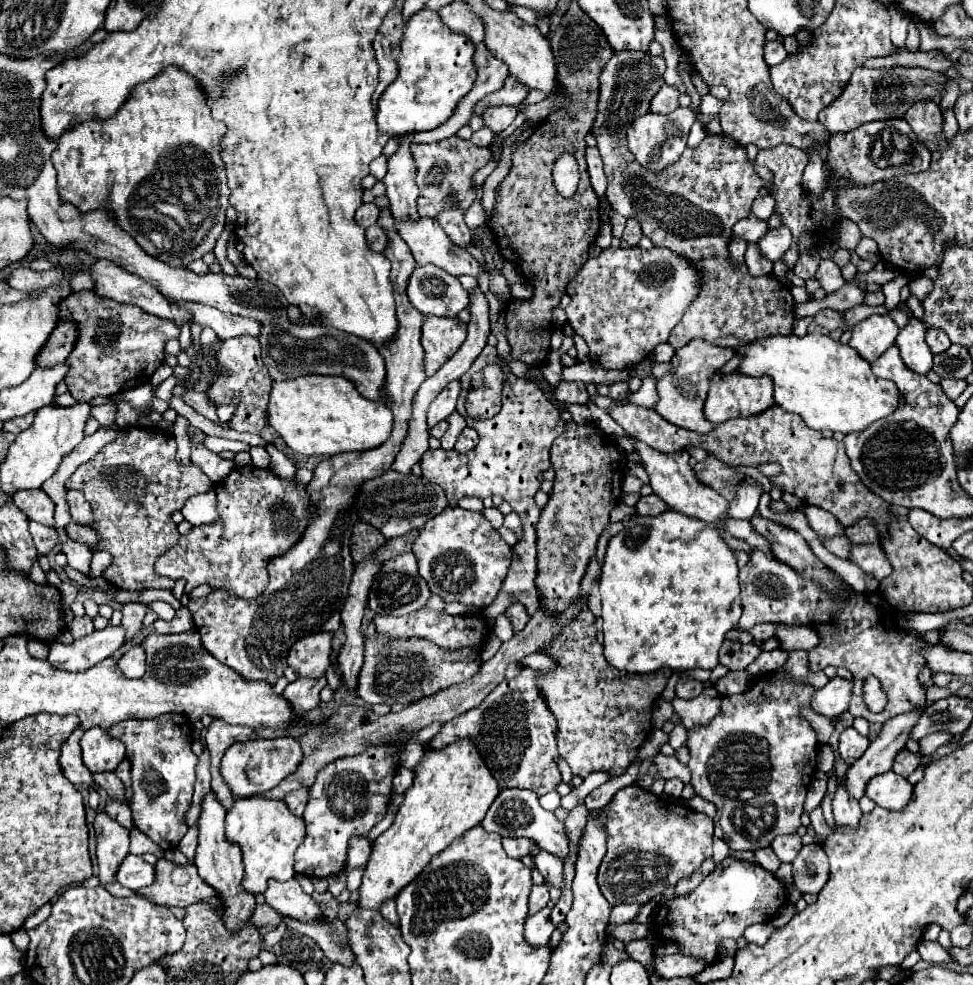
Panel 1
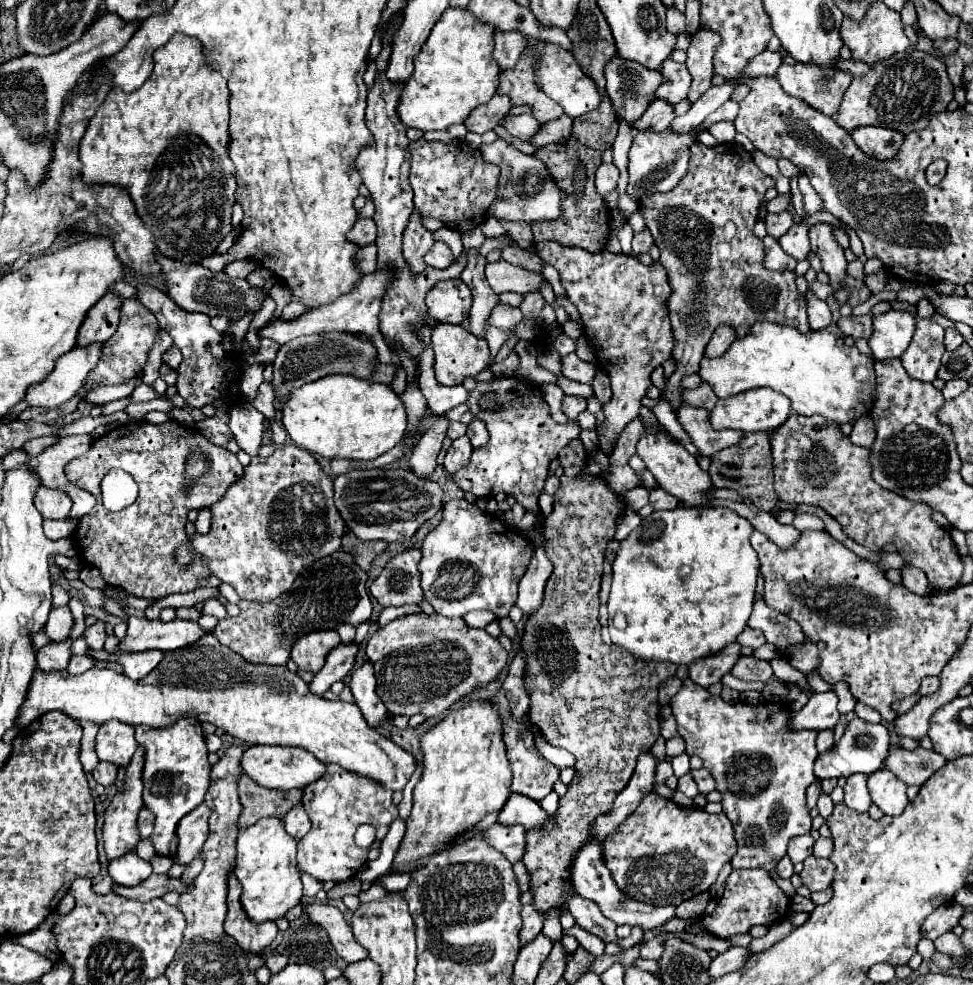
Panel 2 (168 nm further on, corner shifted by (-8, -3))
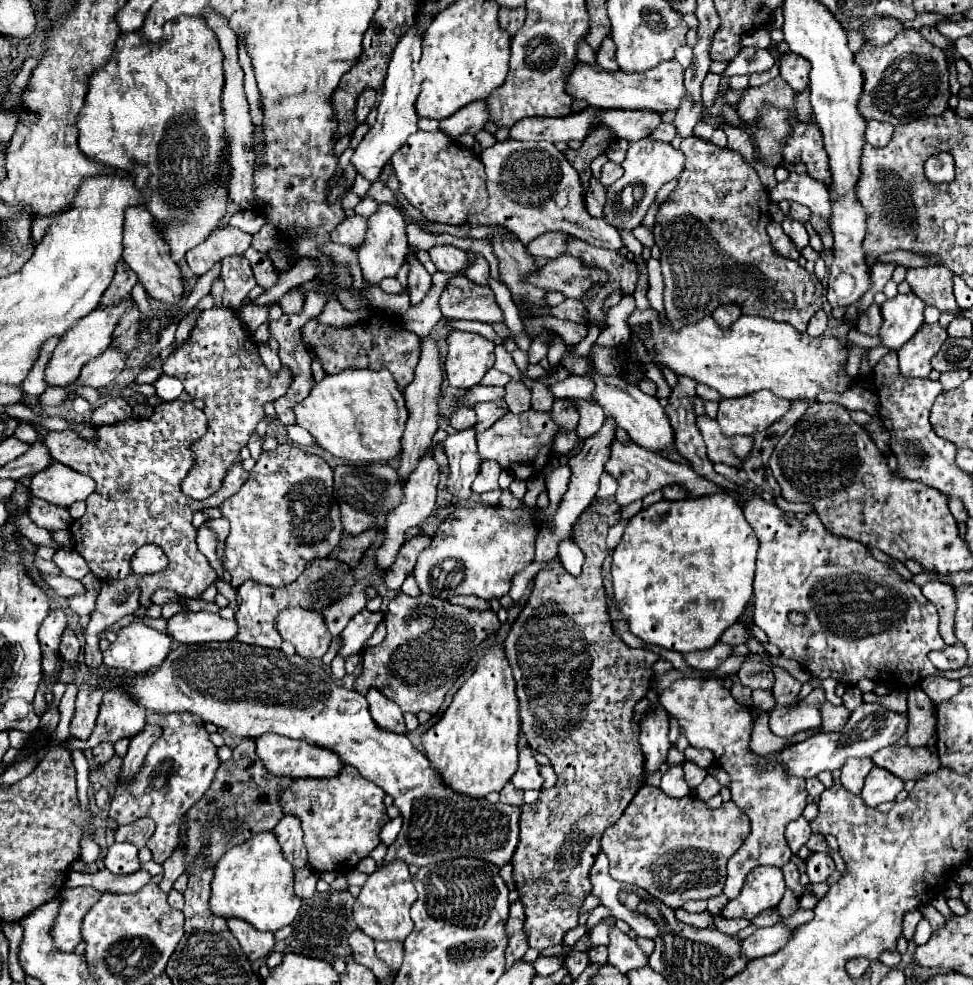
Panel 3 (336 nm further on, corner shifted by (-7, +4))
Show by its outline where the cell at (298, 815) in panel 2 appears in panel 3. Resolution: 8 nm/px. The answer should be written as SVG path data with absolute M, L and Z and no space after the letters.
M285 814L273 832L277 834L277 840L283 848L283 854L293 864L293 868L297 868L297 870L305 868L309 862L307 862L307 850L303 844L301 820L297 820L297 816Z

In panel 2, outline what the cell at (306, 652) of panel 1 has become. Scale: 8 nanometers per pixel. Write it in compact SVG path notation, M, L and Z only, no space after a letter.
M312 631L294 641L290 657L302 671L320 671L326 663L326 655L340 643L336 631Z

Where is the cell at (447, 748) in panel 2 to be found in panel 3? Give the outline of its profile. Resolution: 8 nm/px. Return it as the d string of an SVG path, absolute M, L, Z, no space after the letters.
M503 646L489 648L487 654L479 660L475 674L459 688L453 696L453 702L443 712L437 724L433 724L423 736L421 744L425 748L425 756L431 762L443 780L443 784L469 798L485 798L491 792L501 792L501 788L513 778L517 770L517 734L519 734L519 700L515 696L515 680L505 660Z

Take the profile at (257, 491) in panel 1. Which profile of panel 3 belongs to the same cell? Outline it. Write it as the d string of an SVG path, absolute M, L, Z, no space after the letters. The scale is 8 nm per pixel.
M279 444L275 450L263 452L255 468L249 472L249 480L241 486L237 494L225 500L219 510L221 516L227 518L231 524L231 532L225 540L223 566L231 576L233 588L239 588L245 580L275 588L289 586L303 574L307 562L315 558L327 558L329 552L339 544L339 538L343 534L339 504L333 496L331 466L323 458L293 444Z

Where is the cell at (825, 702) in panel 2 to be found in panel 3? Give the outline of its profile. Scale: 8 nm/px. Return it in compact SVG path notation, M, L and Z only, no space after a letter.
M815 688L807 698L799 700L797 704L777 706L769 718L771 732L781 738L791 738L795 732L821 728L821 706L825 702L825 692L821 688Z

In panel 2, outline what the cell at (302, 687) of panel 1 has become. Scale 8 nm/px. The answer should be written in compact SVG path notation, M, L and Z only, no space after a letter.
M340 643L338 647L334 647L334 651L330 651L326 659L326 665L316 673L314 681L310 683L310 691L316 695L324 695L332 683L342 681L352 671L358 649L358 643Z

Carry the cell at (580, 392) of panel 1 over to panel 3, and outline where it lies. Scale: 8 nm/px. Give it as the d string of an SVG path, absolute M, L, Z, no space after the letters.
M557 398L553 402L551 416L557 424L561 424L561 430L573 430L579 424L579 412L577 404L571 398Z

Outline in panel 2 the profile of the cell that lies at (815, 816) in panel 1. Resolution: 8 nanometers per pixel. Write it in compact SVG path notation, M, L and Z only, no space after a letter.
M820 793L820 797L818 797L818 811L820 811L820 815L826 819L830 813L832 813L832 809L834 809L834 803L832 803L832 799L830 799L830 795L828 793Z

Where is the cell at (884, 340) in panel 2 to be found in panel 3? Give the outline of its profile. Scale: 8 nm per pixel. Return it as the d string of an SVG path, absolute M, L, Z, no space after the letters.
M913 292L897 294L887 300L881 306L881 344L889 350L899 350L907 340L911 340L923 324L923 308L925 302Z

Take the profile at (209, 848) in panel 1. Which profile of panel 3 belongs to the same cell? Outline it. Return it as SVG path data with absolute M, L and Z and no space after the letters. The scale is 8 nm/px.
M227 918L227 926L233 932L233 936L239 940L249 960L259 960L267 956L275 946L273 932L257 932L249 922L241 918Z

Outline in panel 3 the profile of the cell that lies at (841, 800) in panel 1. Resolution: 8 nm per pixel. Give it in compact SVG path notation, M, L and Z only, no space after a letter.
M849 758L843 768L841 768L841 784L847 792L851 794L861 794L863 790L863 782L865 776L869 774L869 770L873 768L873 762L869 758Z

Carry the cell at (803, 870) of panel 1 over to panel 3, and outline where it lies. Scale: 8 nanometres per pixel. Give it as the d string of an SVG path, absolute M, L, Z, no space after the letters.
M813 852L809 858L807 858L807 876L809 880L815 884L815 882L825 882L827 876L835 870L835 864L833 860L827 856L827 854L821 854L821 852Z

